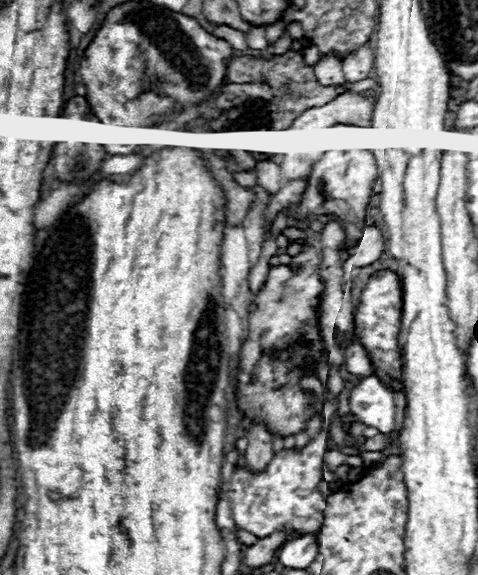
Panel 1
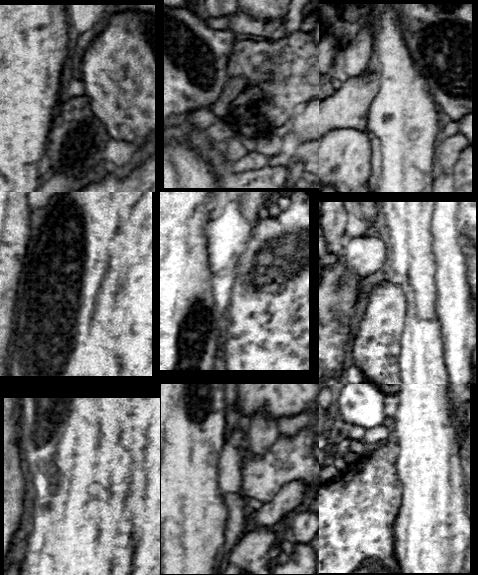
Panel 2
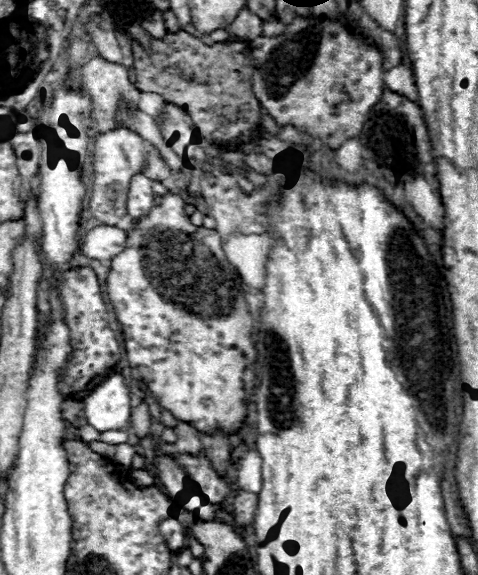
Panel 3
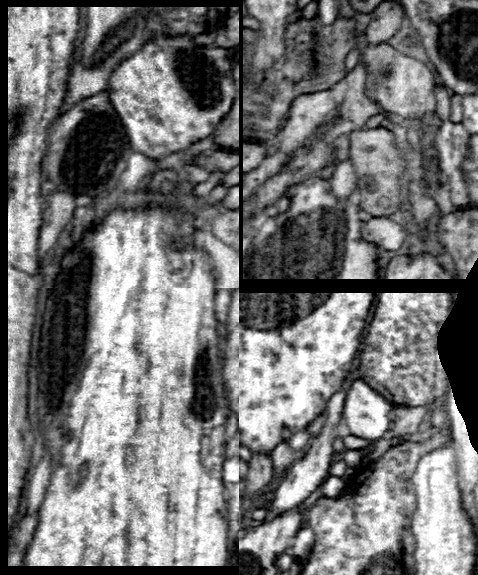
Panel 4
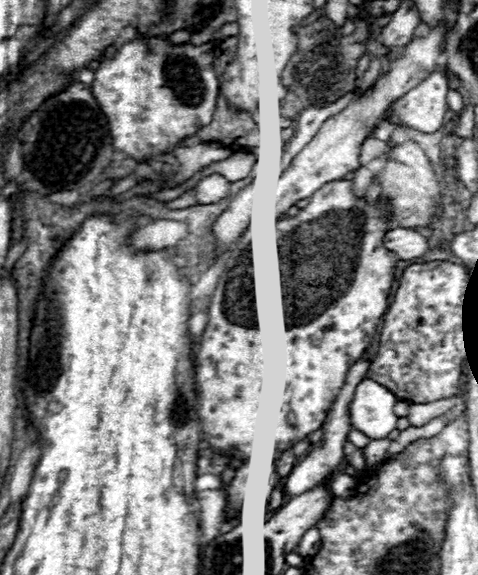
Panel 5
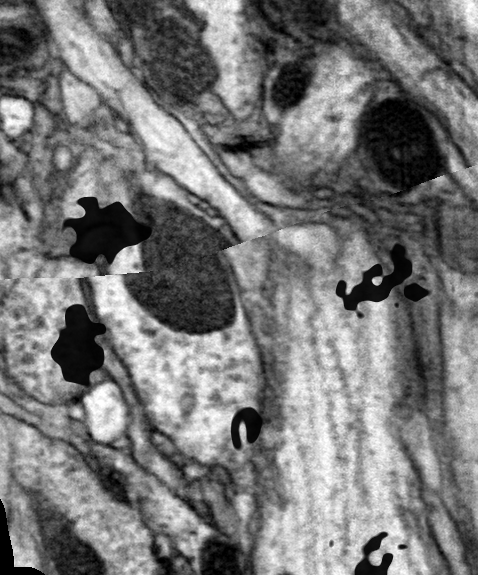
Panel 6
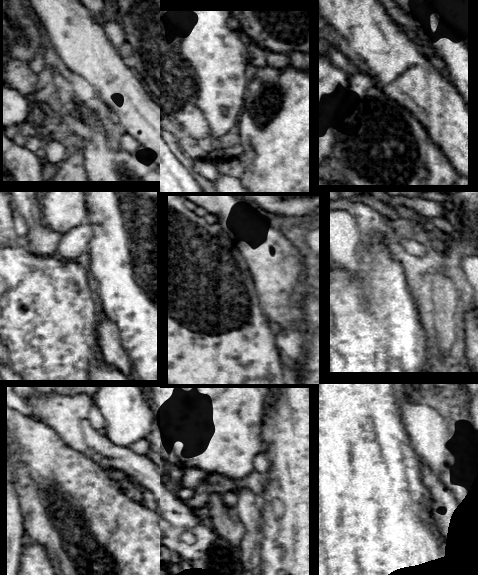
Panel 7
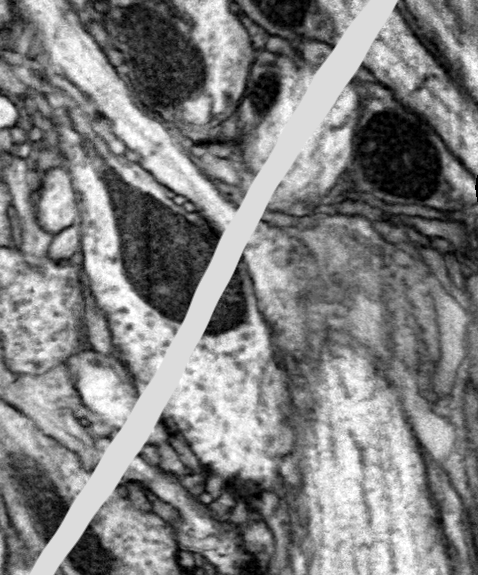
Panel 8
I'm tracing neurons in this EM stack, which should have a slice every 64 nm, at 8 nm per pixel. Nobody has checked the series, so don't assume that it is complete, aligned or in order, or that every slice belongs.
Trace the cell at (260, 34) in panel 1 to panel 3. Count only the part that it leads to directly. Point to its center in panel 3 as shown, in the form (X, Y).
(246, 25)

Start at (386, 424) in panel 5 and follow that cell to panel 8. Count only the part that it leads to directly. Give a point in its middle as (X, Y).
(105, 386)

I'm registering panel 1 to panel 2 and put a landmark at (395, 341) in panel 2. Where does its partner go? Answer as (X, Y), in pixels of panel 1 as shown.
(399, 326)

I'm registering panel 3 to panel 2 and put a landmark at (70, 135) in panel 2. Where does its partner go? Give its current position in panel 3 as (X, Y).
(402, 131)

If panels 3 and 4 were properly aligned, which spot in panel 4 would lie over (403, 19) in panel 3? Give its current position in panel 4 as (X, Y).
(82, 26)

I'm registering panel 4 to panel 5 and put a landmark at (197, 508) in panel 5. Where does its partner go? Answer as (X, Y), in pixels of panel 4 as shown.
(223, 500)

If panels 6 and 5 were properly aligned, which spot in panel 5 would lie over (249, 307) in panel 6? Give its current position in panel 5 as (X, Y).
(205, 304)

